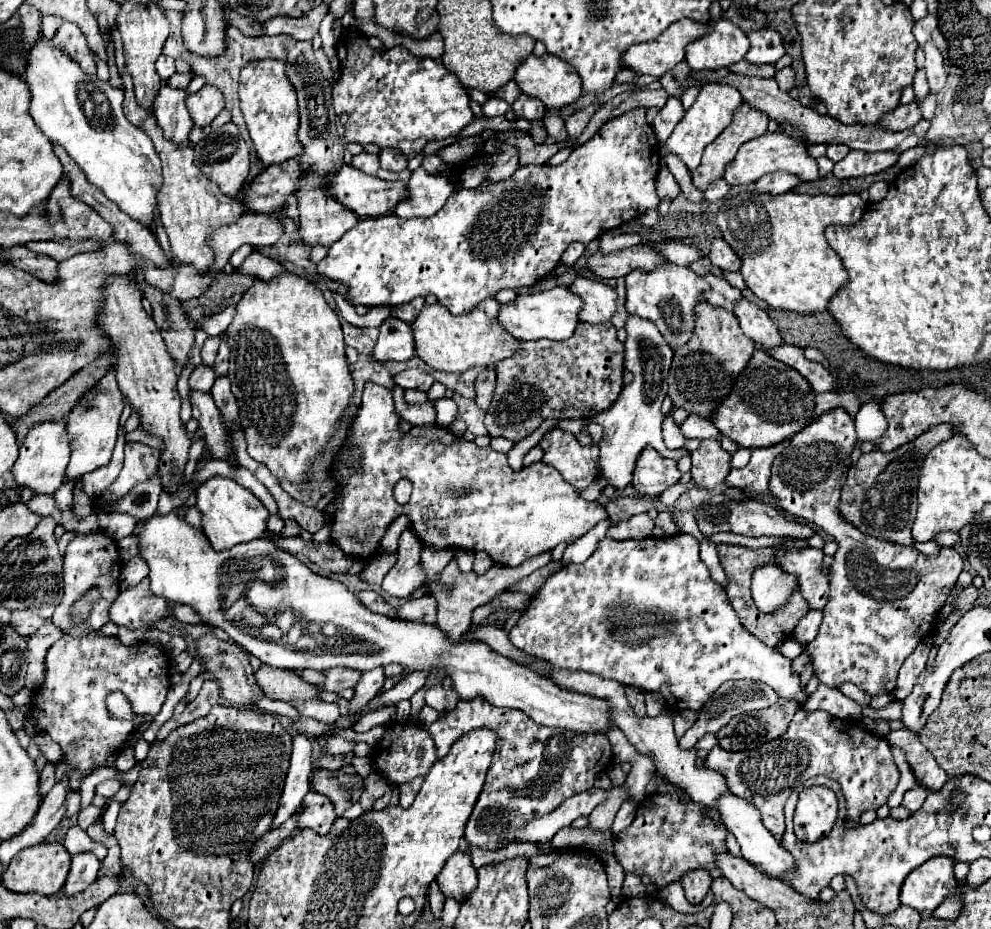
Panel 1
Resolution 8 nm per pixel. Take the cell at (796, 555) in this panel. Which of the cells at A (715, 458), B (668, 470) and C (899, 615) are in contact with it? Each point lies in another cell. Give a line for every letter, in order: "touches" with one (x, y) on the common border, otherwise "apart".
A: apart
B: apart
C: touches (828, 588)

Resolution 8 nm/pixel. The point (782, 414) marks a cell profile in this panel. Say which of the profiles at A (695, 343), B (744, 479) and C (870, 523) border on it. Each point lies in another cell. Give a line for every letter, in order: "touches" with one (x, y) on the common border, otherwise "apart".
A: touches (732, 385)
B: touches (771, 445)
C: apart

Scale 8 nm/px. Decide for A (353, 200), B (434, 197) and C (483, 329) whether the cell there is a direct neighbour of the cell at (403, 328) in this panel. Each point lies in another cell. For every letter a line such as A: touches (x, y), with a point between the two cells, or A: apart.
A: apart
B: apart
C: touches (413, 339)

